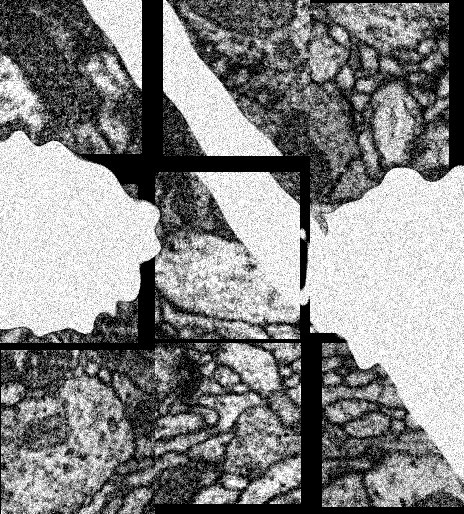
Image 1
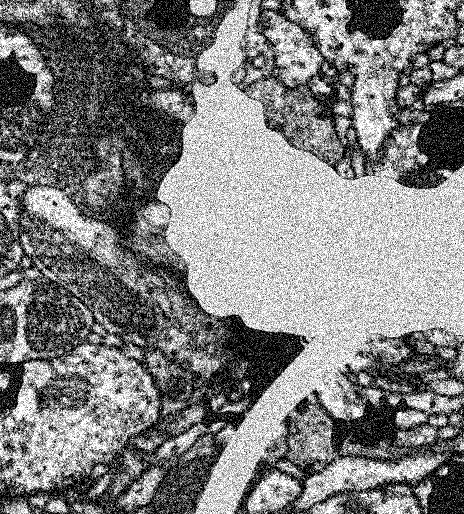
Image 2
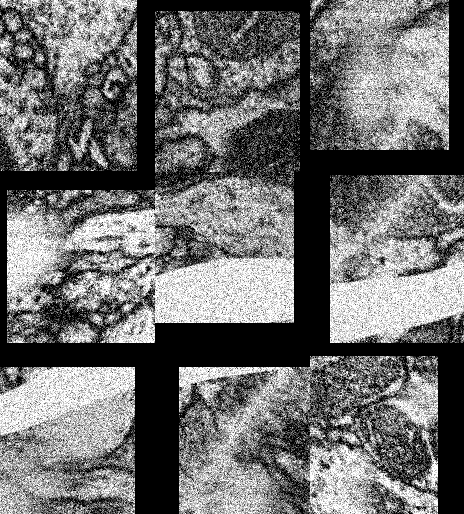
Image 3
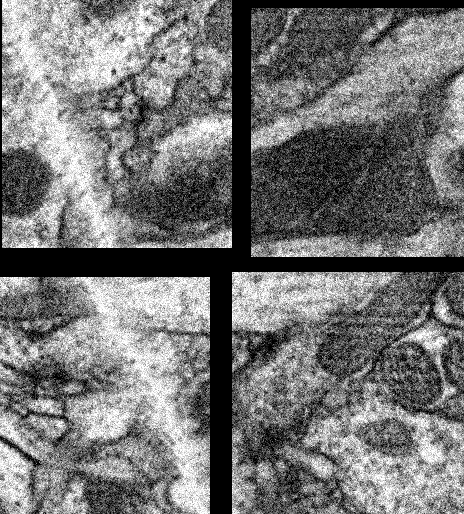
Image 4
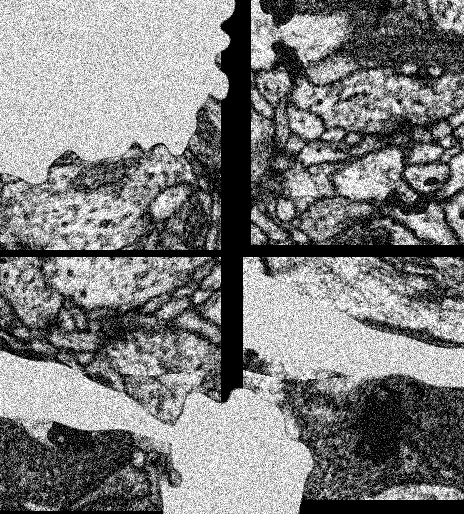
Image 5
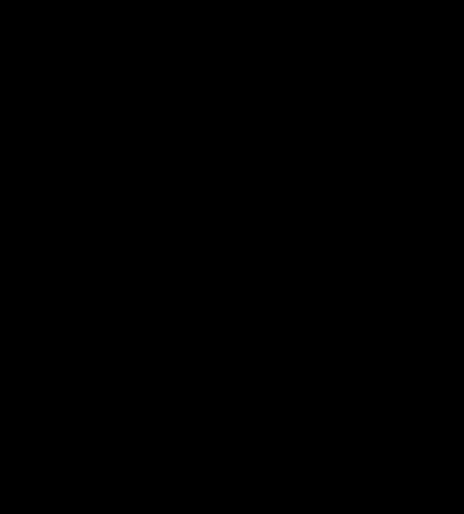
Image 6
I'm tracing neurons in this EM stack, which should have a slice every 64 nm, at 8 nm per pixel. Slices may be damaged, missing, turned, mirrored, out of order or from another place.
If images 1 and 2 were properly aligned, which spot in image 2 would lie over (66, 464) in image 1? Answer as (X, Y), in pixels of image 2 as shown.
(78, 426)

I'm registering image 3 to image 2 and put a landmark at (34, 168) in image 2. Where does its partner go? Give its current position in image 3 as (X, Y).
(421, 223)

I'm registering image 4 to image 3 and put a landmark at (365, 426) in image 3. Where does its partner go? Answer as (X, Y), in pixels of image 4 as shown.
(384, 367)

